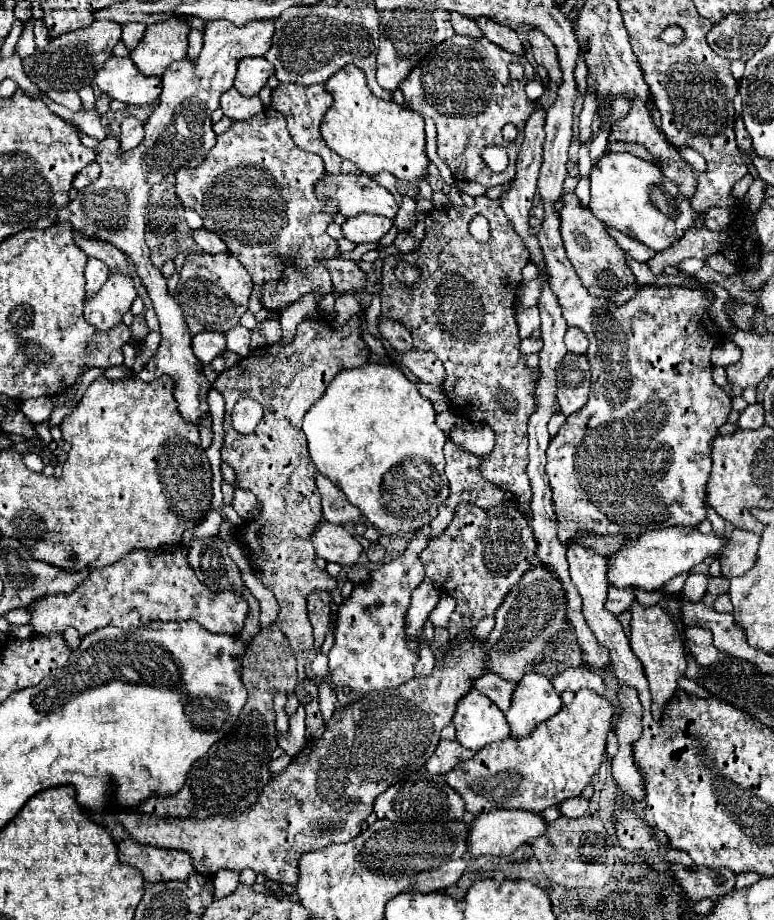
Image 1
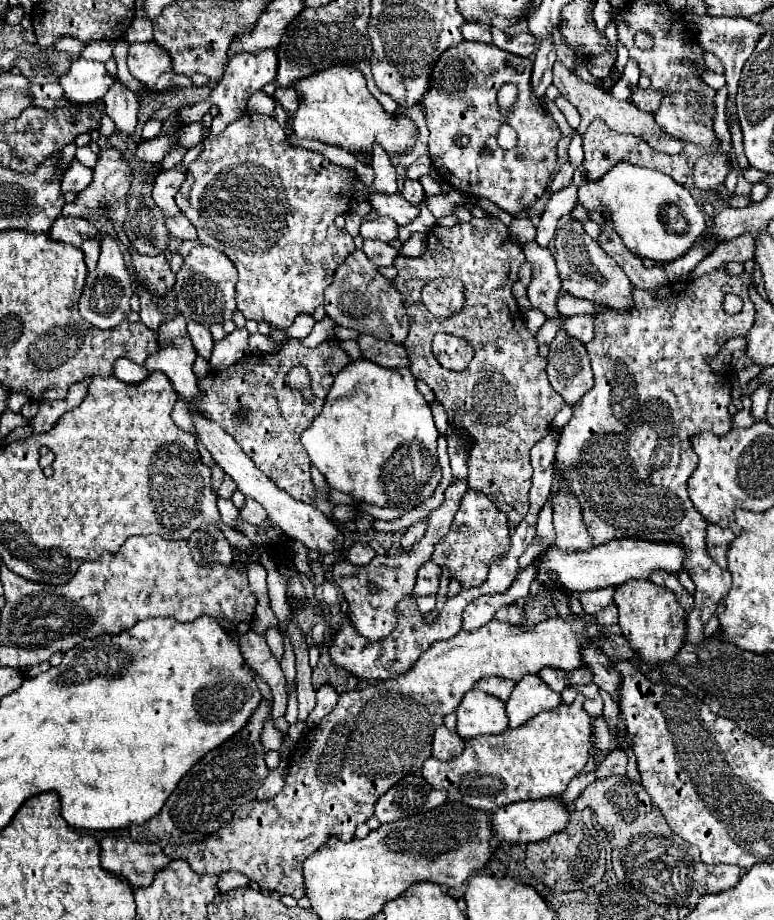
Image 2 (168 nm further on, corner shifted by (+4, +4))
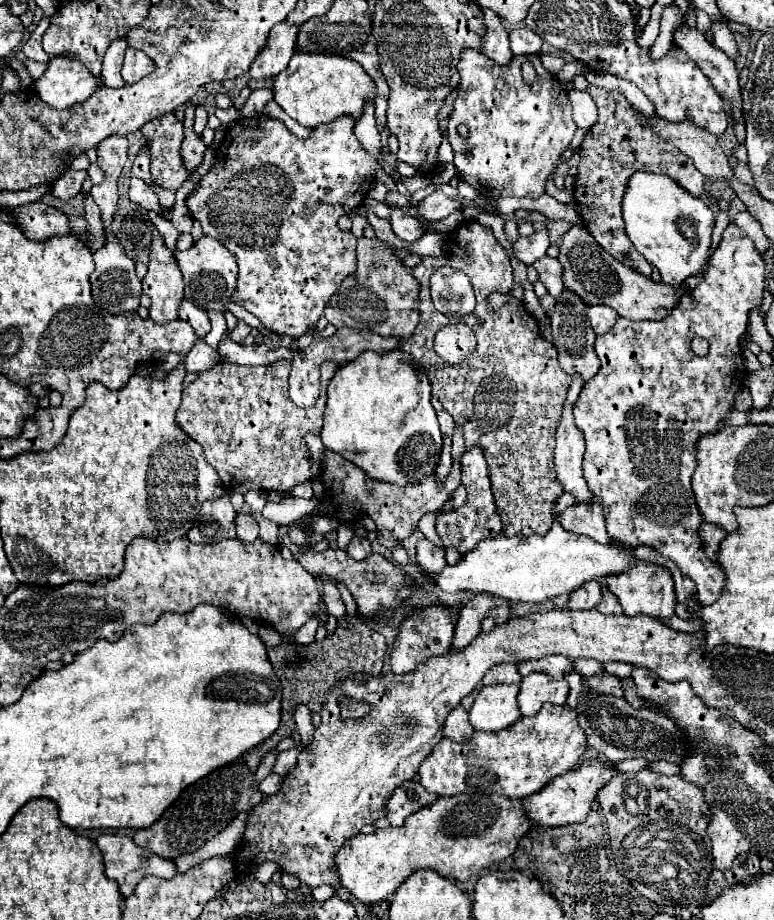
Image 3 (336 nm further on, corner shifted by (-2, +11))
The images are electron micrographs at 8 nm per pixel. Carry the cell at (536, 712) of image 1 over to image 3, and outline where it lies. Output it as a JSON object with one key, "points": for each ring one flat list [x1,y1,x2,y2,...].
{"points":[[534,672,522,678,520,682,520,694,518,694,518,704,522,716,534,716,544,702,562,706,566,704,568,698,568,682,548,678,546,674]]}

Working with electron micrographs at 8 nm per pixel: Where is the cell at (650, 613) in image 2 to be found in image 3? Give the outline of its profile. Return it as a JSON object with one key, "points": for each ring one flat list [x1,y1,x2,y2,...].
{"points":[[632,562,624,574,612,574,612,578,606,578,606,586,616,598,620,600,624,614,650,614,654,618,670,618,674,616,676,608,676,596,674,596,674,580,668,568,648,564,648,562]]}

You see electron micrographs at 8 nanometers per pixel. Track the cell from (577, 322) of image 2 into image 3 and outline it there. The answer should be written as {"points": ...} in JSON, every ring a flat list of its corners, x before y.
{"points":[[588,306,588,318,596,334,606,334,616,324,618,314,610,306]]}

